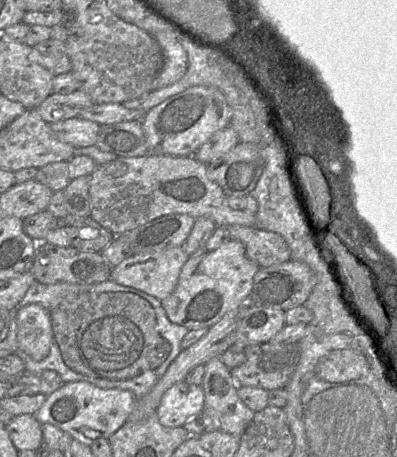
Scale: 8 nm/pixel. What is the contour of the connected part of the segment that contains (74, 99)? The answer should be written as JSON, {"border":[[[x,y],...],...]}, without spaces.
{"border":[[[77,89],[64,95],[51,93],[35,109],[43,121],[54,123],[78,117],[85,108],[93,104],[93,101],[85,92]]]}

